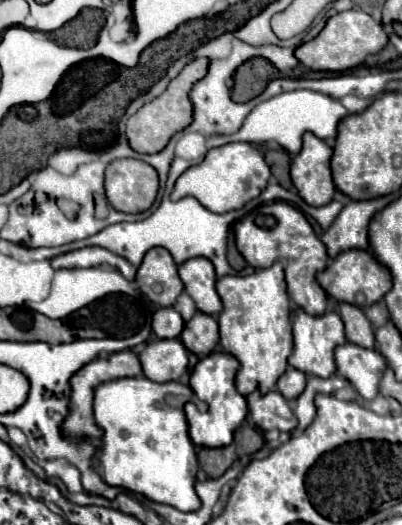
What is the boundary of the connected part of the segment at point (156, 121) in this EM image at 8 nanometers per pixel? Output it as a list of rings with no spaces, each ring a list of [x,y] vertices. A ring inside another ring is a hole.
[[[197,58],[197,60],[189,62],[181,70],[181,74],[167,86],[167,90],[161,96],[147,102],[137,114],[133,114],[127,120],[127,138],[129,138],[129,144],[131,144],[133,150],[137,150],[141,154],[157,154],[167,146],[167,142],[171,140],[171,136],[175,132],[181,132],[191,124],[193,104],[191,104],[189,92],[191,92],[195,82],[205,78],[207,70],[209,70],[209,58]]]

